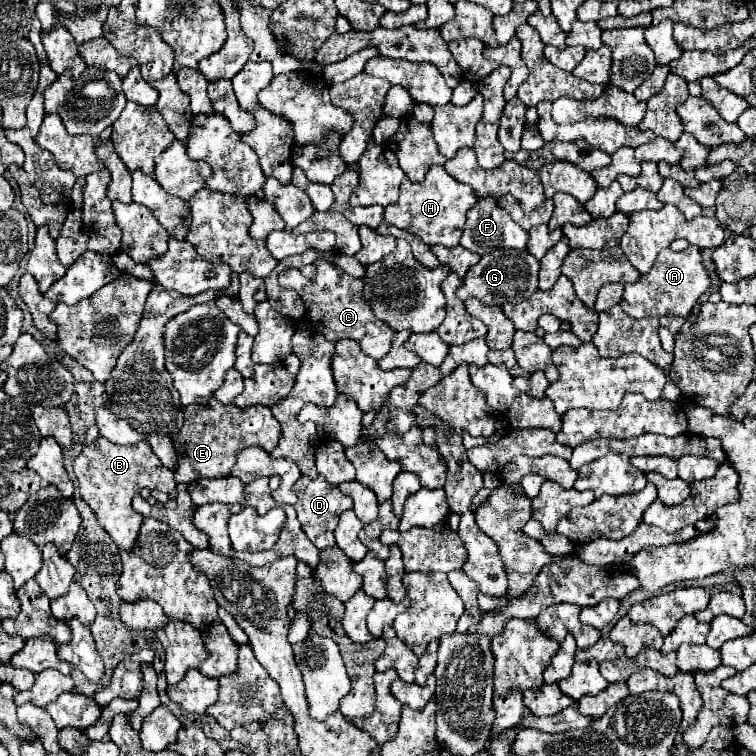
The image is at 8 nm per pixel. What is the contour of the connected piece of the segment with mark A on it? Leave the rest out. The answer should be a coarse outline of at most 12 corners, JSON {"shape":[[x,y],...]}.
{"shape":[[694,245],[662,249],[648,275],[624,285],[637,319],[687,317],[710,287]]}

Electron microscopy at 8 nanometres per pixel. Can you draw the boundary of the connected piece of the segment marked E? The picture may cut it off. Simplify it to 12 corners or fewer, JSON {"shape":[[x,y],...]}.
{"shape":[[264,405],[184,407],[176,483],[228,477],[236,455],[276,447]]}

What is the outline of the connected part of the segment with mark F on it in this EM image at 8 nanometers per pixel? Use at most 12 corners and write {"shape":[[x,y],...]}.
{"shape":[[484,197],[468,211],[460,245],[482,257],[524,251],[528,233]]}

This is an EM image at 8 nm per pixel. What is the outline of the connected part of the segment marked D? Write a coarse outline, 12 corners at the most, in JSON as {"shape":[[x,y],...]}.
{"shape":[[300,477],[296,513],[306,537],[334,545],[340,513],[352,499],[324,477]]}

